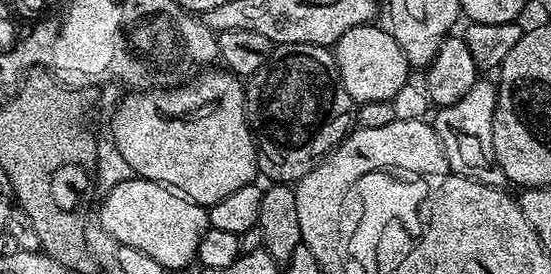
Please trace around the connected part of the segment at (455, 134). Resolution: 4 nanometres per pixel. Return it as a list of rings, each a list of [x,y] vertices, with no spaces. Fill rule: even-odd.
[[[476,80],[473,88],[469,88],[469,92],[465,92],[457,104],[436,109],[433,125],[447,157],[450,173],[482,179],[483,184],[502,187],[505,179],[501,164],[497,164],[497,152],[493,152],[493,112],[497,86],[494,81],[483,81]]]

